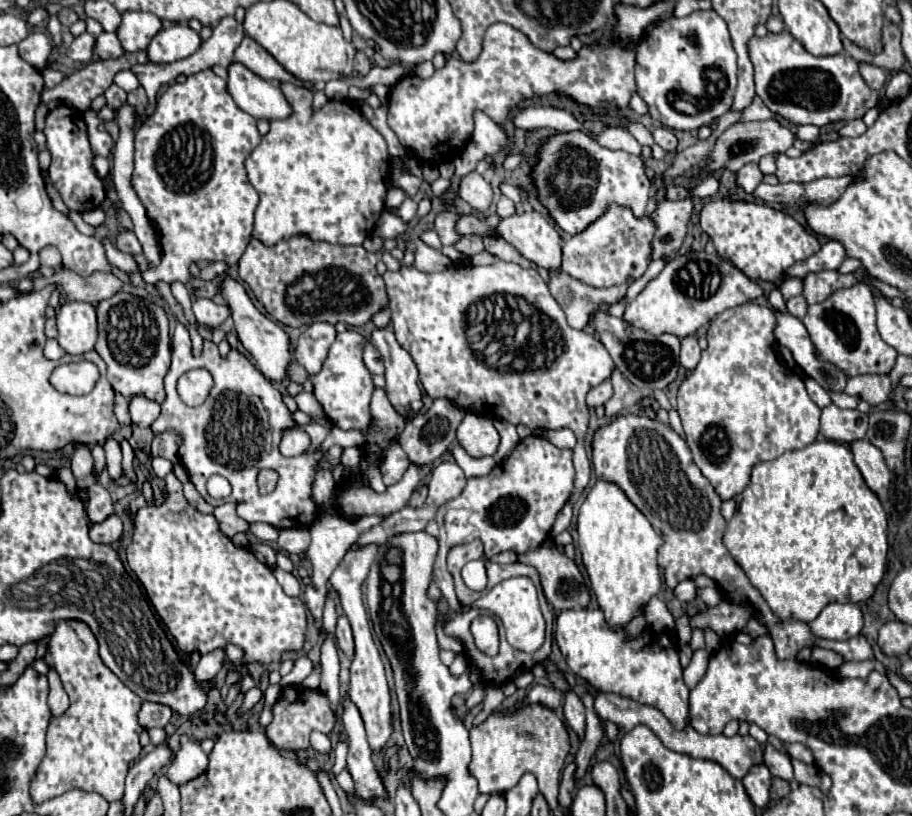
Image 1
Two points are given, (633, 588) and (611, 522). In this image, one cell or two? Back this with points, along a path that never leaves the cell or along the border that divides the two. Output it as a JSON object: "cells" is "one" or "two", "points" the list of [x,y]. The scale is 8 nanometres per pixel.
{"cells":"one","points":[[617,586]]}

